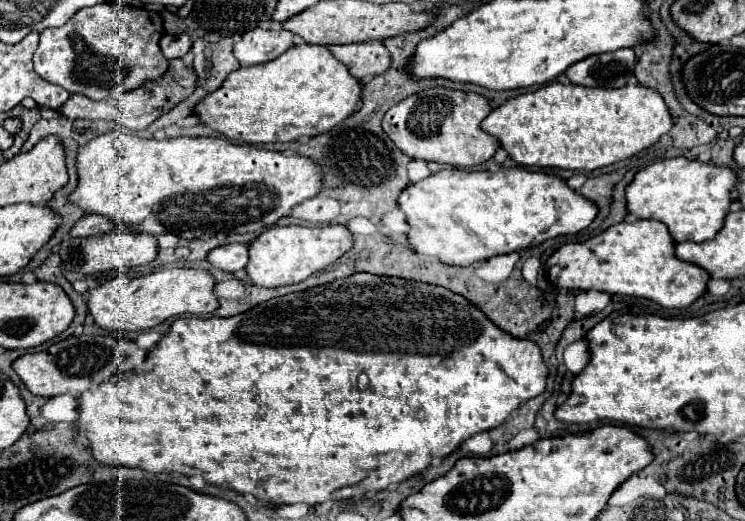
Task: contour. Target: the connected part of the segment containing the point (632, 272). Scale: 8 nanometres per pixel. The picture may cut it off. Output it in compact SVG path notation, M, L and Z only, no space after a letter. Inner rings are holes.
M622 221L582 243L568 243L546 259L546 277L568 291L604 291L650 299L666 309L688 307L706 291L706 271L686 261L676 261L674 241L656 221Z

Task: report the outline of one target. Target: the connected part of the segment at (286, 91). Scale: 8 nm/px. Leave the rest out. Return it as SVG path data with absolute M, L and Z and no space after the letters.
M294 45L280 57L230 73L222 87L194 107L194 117L206 127L242 143L286 143L334 129L360 101L360 83L338 65L322 45Z

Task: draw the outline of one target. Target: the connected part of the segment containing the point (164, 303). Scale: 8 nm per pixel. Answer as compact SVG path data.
M164 269L152 275L129 277L118 274L114 279L88 289L88 313L102 329L112 331L148 331L168 317L204 315L218 307L214 297L214 277L204 269Z

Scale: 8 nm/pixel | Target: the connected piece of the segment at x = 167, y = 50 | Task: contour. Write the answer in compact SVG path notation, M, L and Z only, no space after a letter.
M166 33L160 39L160 49L162 49L164 57L168 57L168 59L184 57L190 47L192 47L192 39L186 33L180 33L180 35L168 35Z

